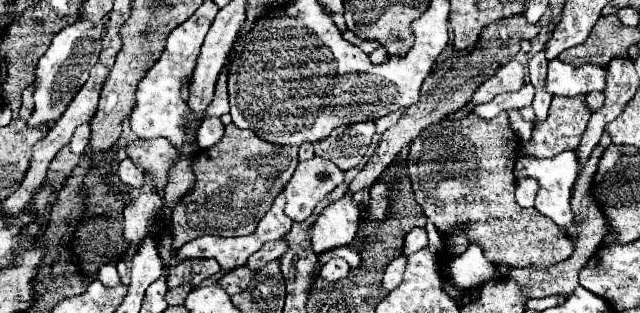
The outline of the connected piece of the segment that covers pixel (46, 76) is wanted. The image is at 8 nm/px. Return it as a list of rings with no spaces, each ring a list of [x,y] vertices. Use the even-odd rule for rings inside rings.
[[[79,20],[71,26],[65,26],[51,42],[49,50],[45,56],[39,60],[37,70],[35,70],[35,80],[37,80],[37,90],[35,90],[35,110],[31,116],[29,126],[39,126],[39,124],[49,124],[53,126],[59,120],[59,114],[69,106],[71,98],[77,94],[77,90],[87,82],[89,70],[97,64],[99,52],[101,52],[101,38],[107,32],[105,24],[93,24]]]

